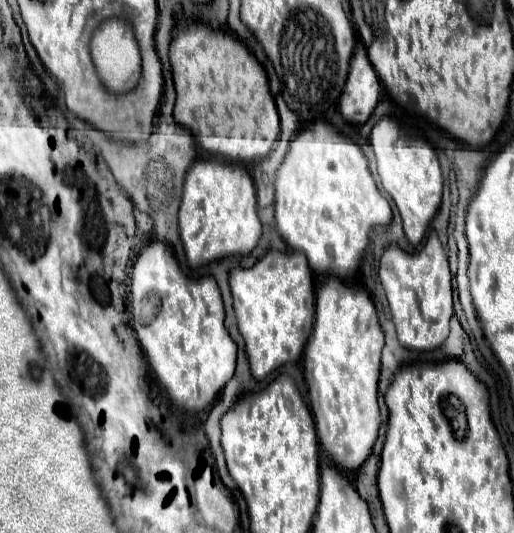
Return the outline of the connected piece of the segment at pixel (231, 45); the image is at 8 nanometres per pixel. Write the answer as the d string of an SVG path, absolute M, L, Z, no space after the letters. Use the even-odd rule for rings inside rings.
M182 9L176 13L176 29L168 47L168 57L172 65L176 105L174 121L190 133L234 133L248 137L266 137L266 139L244 139L244 137L198 137L198 143L228 161L254 161L262 159L272 149L272 139L280 133L278 111L268 89L268 79L246 45L226 31L216 31L208 23L184 19Z

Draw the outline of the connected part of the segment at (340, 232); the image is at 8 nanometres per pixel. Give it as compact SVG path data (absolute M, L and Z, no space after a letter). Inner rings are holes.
M318 121L290 141L290 149L276 171L276 227L292 249L308 257L314 273L332 273L342 279L354 275L368 247L370 231L390 223L390 219L392 209L374 183L368 157L352 139L344 137L330 123Z

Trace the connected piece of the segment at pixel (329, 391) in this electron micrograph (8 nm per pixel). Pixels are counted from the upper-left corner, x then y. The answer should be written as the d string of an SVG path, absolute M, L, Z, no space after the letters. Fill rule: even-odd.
M326 281L316 295L316 323L304 351L304 377L320 445L326 449L332 463L344 471L358 469L366 461L378 435L378 375L382 347L384 331L380 327L372 295L354 285L348 285L346 281Z

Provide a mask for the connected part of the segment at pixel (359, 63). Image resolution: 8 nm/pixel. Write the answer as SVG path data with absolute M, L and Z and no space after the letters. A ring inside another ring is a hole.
M358 45L350 61L350 73L346 87L340 97L340 113L350 123L366 123L372 115L382 85L370 59L366 57L364 45Z

